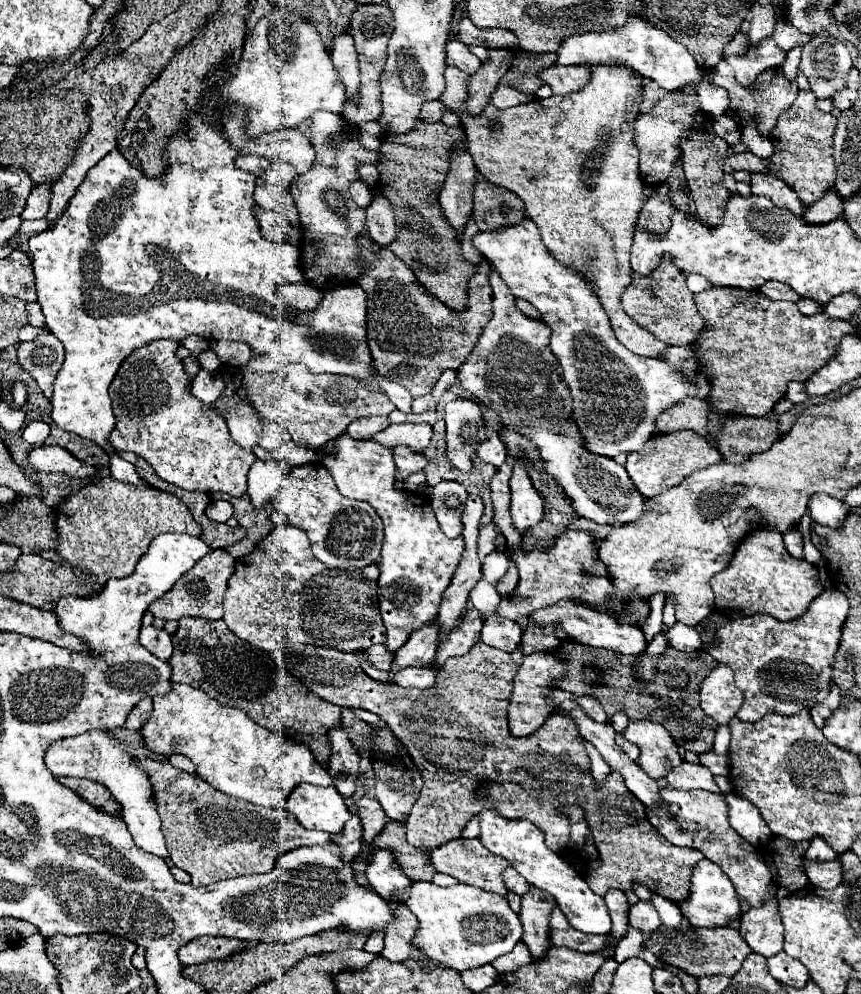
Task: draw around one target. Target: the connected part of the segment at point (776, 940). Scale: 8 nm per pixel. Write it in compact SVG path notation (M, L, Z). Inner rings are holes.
M772 884L770 898L764 900L762 906L750 908L748 912L744 912L744 916L740 918L742 938L754 952L766 958L782 952L782 940L784 940L784 928L778 914L776 890L778 886Z

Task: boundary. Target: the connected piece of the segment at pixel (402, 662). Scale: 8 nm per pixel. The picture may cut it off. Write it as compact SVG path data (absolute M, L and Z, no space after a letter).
M436 622L422 626L416 630L408 642L396 652L396 658L392 662L392 674L396 670L406 668L408 664L432 664L436 654L436 642L438 642L438 626Z

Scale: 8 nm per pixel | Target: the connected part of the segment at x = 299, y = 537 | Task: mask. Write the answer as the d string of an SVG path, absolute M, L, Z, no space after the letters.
M276 526L274 532L268 534L256 546L256 550L236 560L236 572L232 574L224 596L224 622L238 638L266 652L274 652L290 642L302 642L310 646L354 653L372 644L386 642L386 628L382 624L378 592L376 592L378 576L380 576L378 564L352 572L328 568L312 556L310 542L304 530L294 526Z

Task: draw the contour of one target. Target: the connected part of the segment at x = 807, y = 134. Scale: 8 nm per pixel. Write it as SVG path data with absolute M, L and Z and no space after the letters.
M800 92L794 104L780 114L770 140L774 144L774 154L770 158L758 158L752 152L732 154L732 170L748 172L776 172L800 198L802 206L812 206L812 202L824 196L824 190L834 186L834 156L832 140L836 132L836 118L816 108L816 96L812 92Z

